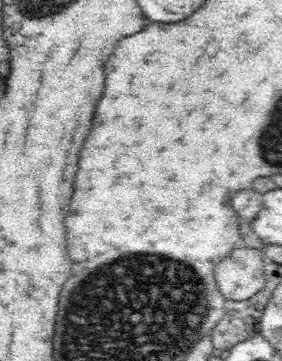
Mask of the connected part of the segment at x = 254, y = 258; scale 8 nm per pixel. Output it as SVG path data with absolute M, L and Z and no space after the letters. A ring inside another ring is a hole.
M242 243L216 267L216 284L226 300L244 301L265 286L265 262L258 243Z

